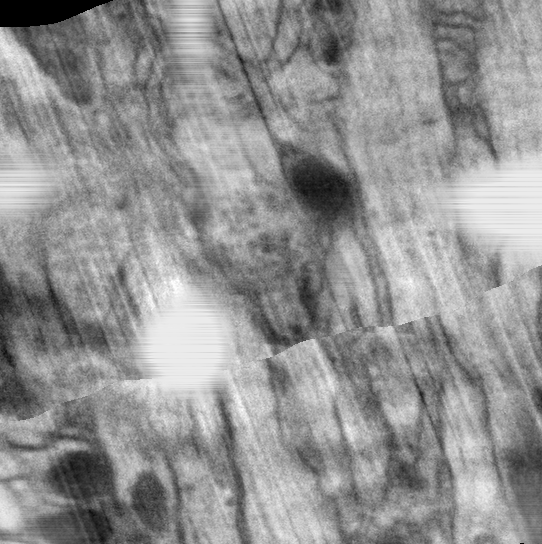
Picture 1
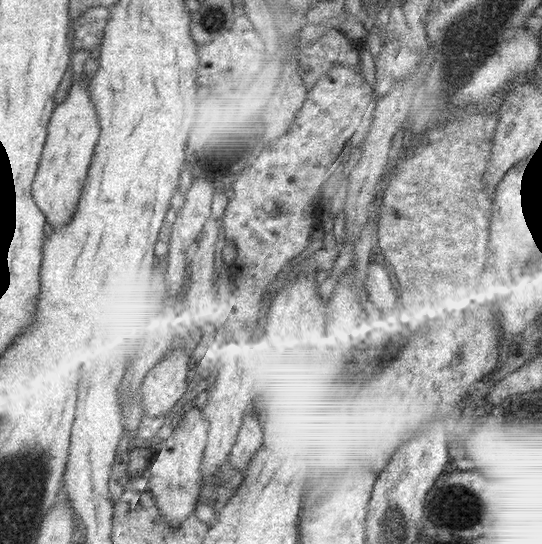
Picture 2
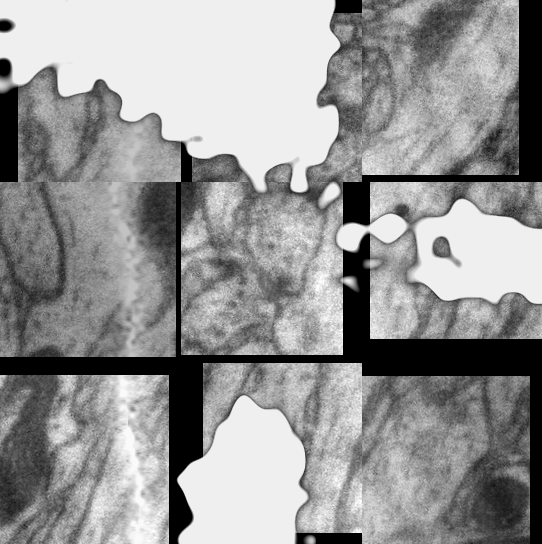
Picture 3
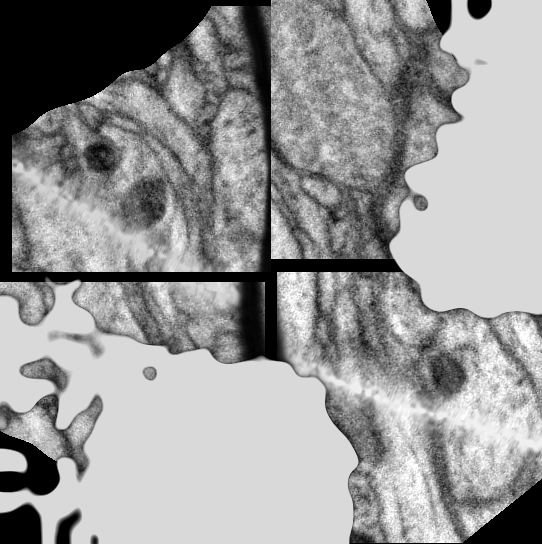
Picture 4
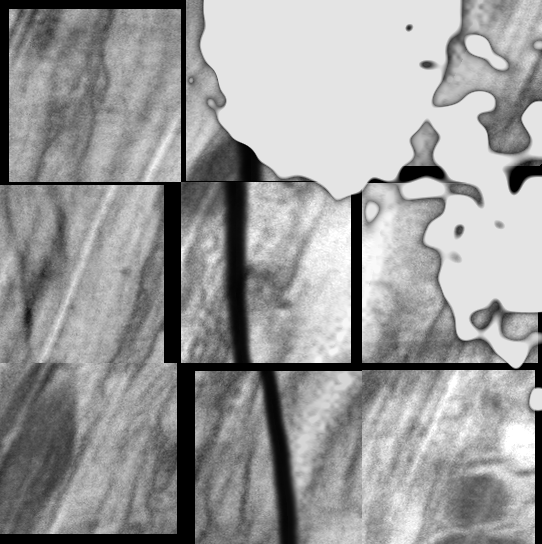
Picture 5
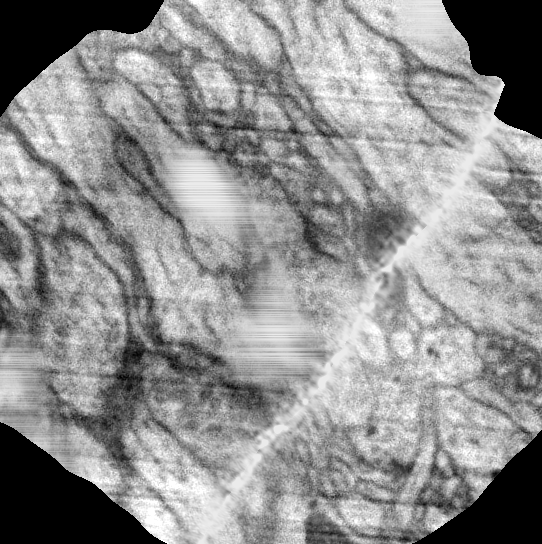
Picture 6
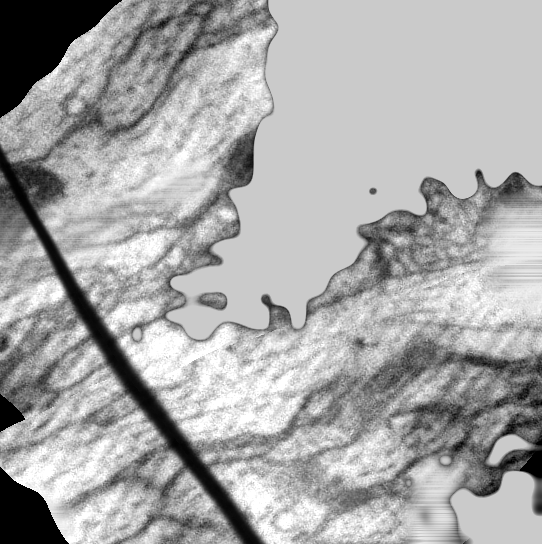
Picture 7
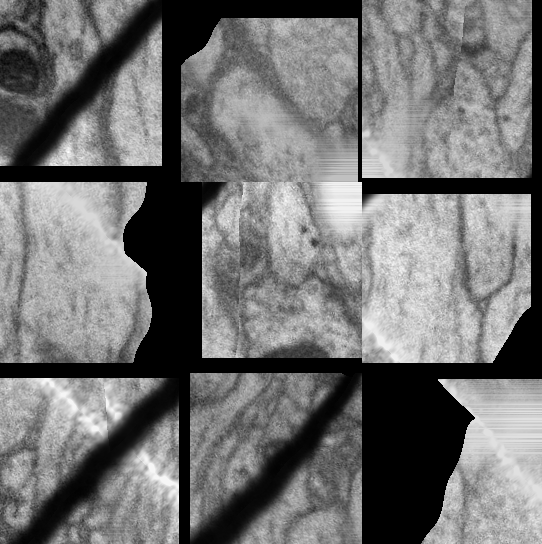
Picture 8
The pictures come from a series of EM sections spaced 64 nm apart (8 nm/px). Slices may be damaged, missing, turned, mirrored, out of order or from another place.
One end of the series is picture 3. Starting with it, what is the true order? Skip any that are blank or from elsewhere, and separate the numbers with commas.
3, 7, 5, 6, 1, 2, 8, 4

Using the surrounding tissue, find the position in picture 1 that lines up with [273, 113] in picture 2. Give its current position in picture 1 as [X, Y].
[270, 145]

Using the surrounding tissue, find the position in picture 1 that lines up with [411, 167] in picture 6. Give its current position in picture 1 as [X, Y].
[405, 226]

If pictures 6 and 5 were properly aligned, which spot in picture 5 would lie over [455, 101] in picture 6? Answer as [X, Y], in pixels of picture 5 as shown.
[32, 213]

